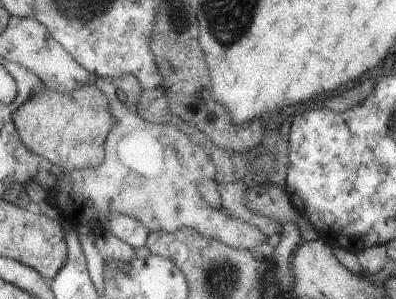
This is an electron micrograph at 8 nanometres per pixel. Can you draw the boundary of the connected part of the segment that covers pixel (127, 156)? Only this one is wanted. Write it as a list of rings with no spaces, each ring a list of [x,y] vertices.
[[[124,74],[122,77],[115,78],[108,76],[96,76],[94,85],[96,85],[96,87],[98,87],[98,89],[108,98],[108,103],[110,105],[109,109],[115,117],[114,125],[112,125],[112,129],[110,129],[110,131],[108,131],[108,135],[106,135],[104,142],[104,161],[102,161],[98,167],[82,168],[79,170],[72,169],[72,171],[63,170],[62,175],[58,178],[58,183],[56,183],[55,189],[51,191],[51,197],[54,204],[61,212],[62,219],[72,222],[74,226],[87,225],[96,234],[104,229],[109,229],[108,215],[110,215],[110,213],[122,213],[130,215],[134,217],[134,219],[138,219],[138,221],[140,221],[140,223],[142,223],[148,231],[164,231],[166,233],[170,233],[172,231],[176,231],[176,229],[180,229],[180,227],[190,227],[190,229],[198,231],[200,235],[204,235],[204,237],[208,237],[208,239],[215,239],[227,247],[243,248],[246,250],[262,243],[262,241],[266,242],[268,240],[268,237],[260,233],[256,226],[249,225],[247,222],[238,218],[233,218],[232,216],[226,217],[222,211],[210,207],[210,205],[202,199],[200,191],[198,191],[198,181],[200,181],[200,179],[214,179],[215,171],[214,165],[212,165],[212,159],[210,159],[210,157],[206,157],[204,149],[202,149],[200,145],[192,143],[192,141],[190,141],[190,137],[188,137],[186,133],[182,133],[182,131],[180,131],[177,127],[172,127],[172,125],[168,124],[147,123],[135,113],[135,105],[138,103],[138,98],[140,97],[140,92],[142,89],[134,75]]]

